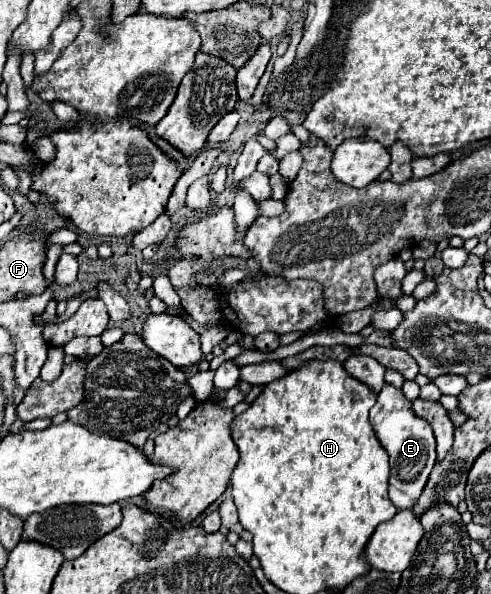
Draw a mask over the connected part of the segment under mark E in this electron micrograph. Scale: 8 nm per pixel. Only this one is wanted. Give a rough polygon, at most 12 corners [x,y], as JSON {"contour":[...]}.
{"contour":[[390,384],[370,424],[390,456],[388,498],[410,510],[436,460],[432,426]]}

